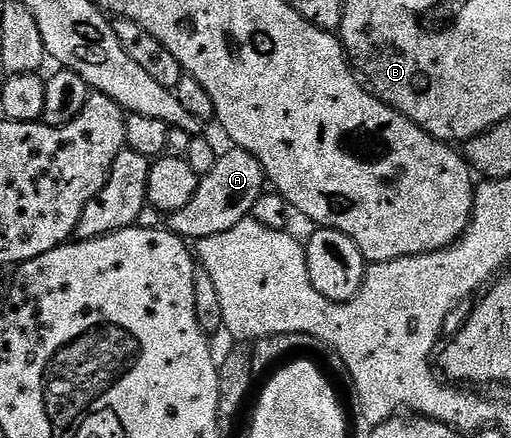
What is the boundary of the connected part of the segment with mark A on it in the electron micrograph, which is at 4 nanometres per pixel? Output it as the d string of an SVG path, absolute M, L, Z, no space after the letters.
M230 148L227 154L223 153L219 157L212 172L199 177L198 187L192 200L188 200L184 208L175 210L169 215L168 228L183 240L197 240L216 236L220 232L228 232L228 228L236 228L236 224L251 217L256 200L264 193L267 186L262 165L248 152Z

